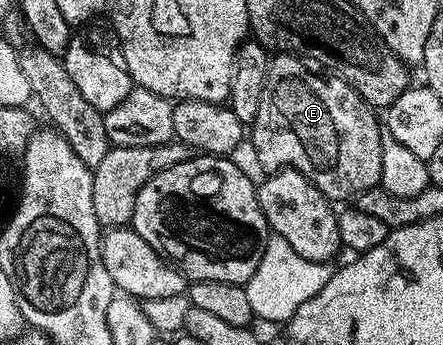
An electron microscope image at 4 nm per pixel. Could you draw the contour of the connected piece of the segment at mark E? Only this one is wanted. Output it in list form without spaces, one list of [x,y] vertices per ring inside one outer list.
[[[276,52],[269,57],[262,98],[258,100],[258,114],[250,123],[252,150],[264,172],[292,167],[311,181],[329,200],[355,199],[372,186],[380,185],[382,176],[382,126],[376,123],[373,107],[356,89],[342,78],[315,74],[303,57],[291,52]]]

